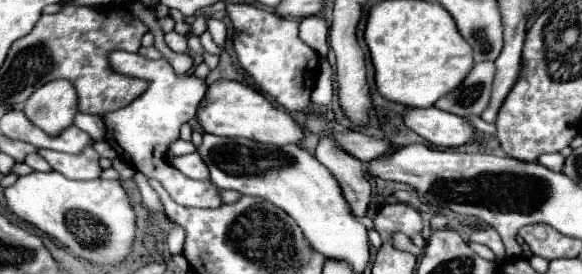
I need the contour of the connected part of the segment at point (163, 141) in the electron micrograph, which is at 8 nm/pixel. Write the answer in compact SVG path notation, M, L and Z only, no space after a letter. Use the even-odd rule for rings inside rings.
M114 51L110 55L110 65L118 73L150 81L150 87L128 107L104 115L106 141L116 149L116 153L128 159L136 171L144 173L146 177L158 179L176 203L182 203L184 207L218 207L222 201L212 181L184 177L184 173L180 173L166 161L166 151L176 139L180 139L180 127L194 119L196 107L206 93L206 81L202 77L196 77L194 73L178 75L164 57L154 61L138 53Z

